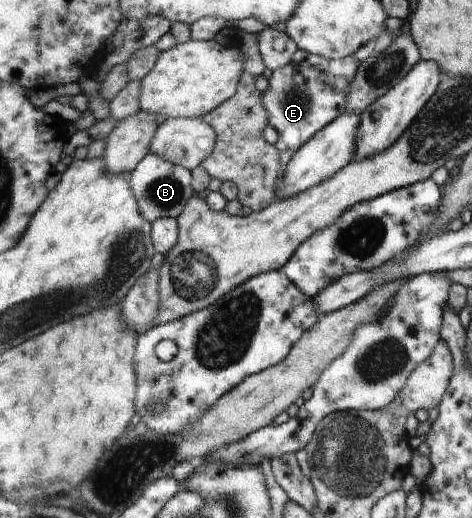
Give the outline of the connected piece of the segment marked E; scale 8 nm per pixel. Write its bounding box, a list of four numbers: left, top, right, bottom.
[263,49,360,177]

